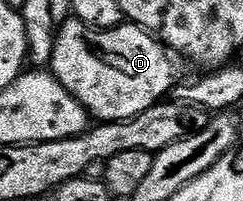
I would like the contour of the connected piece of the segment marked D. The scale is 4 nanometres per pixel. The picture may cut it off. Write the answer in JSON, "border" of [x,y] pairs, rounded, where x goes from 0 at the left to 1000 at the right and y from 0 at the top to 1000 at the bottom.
{"border":[[[272,95],[235,154],[210,358],[222,393],[259,413],[259,433],[403,607],[519,602],[626,522],[675,507],[737,418],[745,343],[724,323],[716,269],[683,244],[621,164],[597,159],[572,124],[502,114],[490,134],[407,159],[358,134],[313,95]]]}

